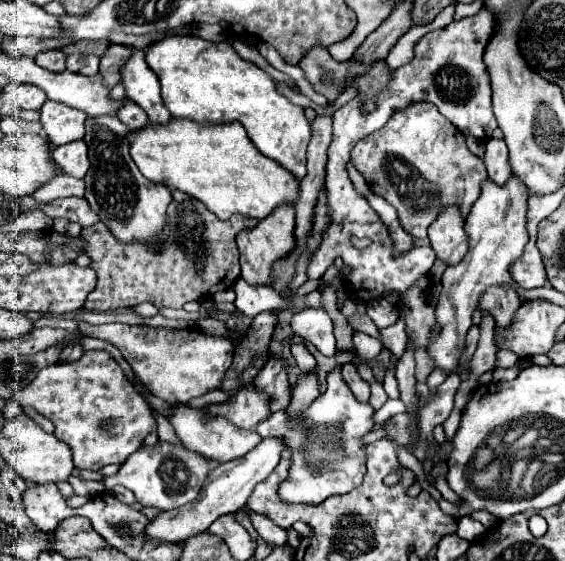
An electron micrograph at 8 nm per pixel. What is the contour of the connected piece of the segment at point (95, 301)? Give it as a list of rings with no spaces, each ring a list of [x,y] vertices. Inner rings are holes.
[[[175,189],[173,201],[167,209],[165,229],[159,233],[159,243],[163,247],[161,253],[155,253],[153,245],[145,245],[145,241],[117,241],[109,227],[99,221],[93,227],[83,227],[79,235],[83,245],[77,241],[67,241],[63,245],[49,247],[45,259],[49,259],[51,265],[73,263],[79,253],[85,253],[91,259],[89,267],[97,273],[97,287],[85,301],[85,309],[89,311],[115,311],[135,307],[143,301],[149,301],[155,307],[179,309],[187,301],[209,299],[217,291],[229,289],[233,281],[239,279],[239,251],[235,237],[255,225],[257,219],[243,215],[233,215],[233,219],[221,221],[201,201]],[[227,275],[231,275],[231,283],[227,283],[227,287],[215,287]]]

